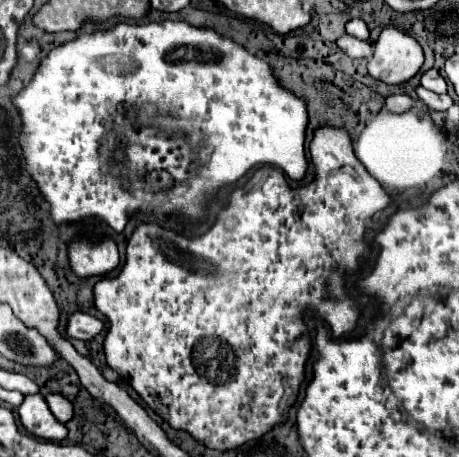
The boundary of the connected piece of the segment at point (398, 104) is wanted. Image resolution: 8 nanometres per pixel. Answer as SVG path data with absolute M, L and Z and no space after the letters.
M398 94L398 96L388 96L386 98L386 108L390 112L408 112L412 108L412 98L406 94Z

